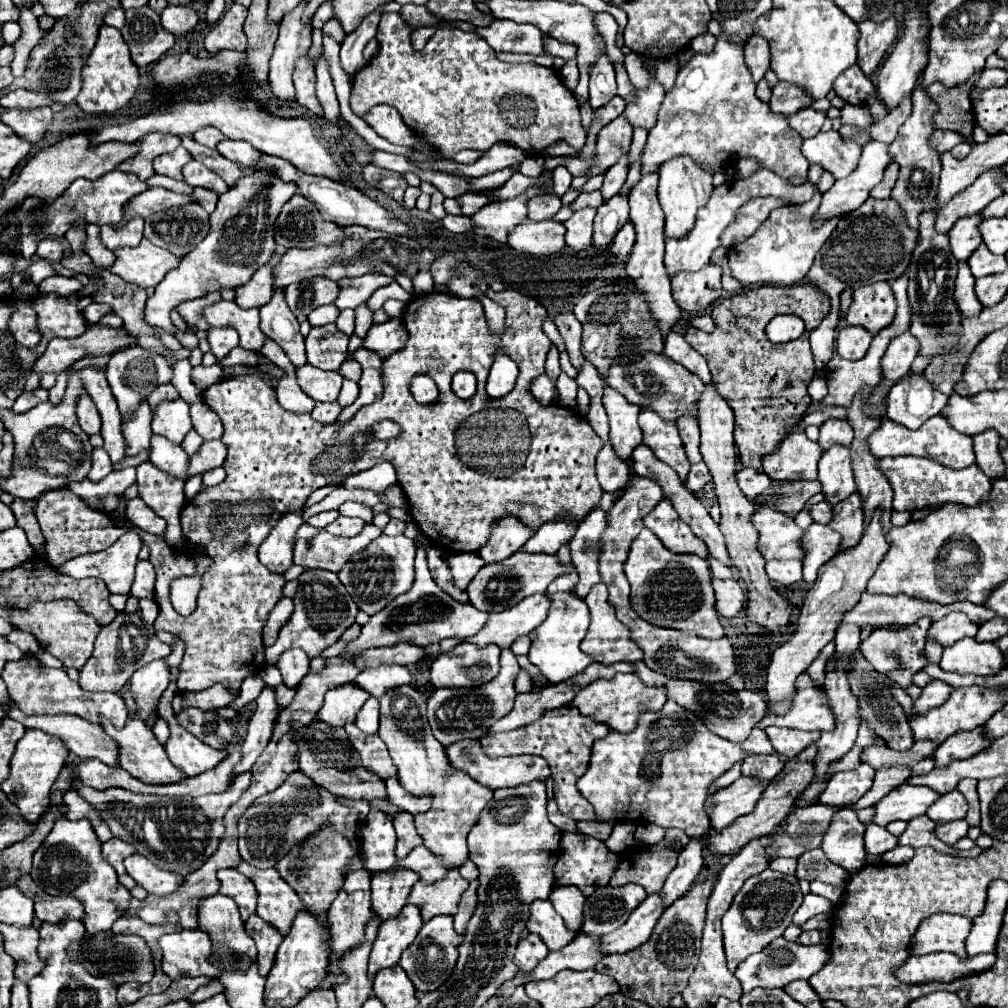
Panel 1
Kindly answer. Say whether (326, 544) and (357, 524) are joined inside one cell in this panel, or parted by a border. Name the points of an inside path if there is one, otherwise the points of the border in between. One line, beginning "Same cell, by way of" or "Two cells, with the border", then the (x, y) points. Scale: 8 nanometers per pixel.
Two cells, with the border (325, 530), (338, 537), (350, 538), (361, 533), (367, 524)

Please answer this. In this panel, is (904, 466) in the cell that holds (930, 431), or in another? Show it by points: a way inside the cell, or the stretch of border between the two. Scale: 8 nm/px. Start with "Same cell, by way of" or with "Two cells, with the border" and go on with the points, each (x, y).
Two cells, with the border (879, 460), (884, 457), (899, 456), (929, 457), (940, 463), (940, 465), (955, 470), (965, 469), (975, 464)

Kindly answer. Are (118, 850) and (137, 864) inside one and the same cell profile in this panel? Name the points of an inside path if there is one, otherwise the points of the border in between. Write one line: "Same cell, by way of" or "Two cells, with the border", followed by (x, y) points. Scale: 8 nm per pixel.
Two cells, with the border (127, 874), (126, 868), (124, 867), (124, 861), (130, 855), (133, 855), (137, 852)

